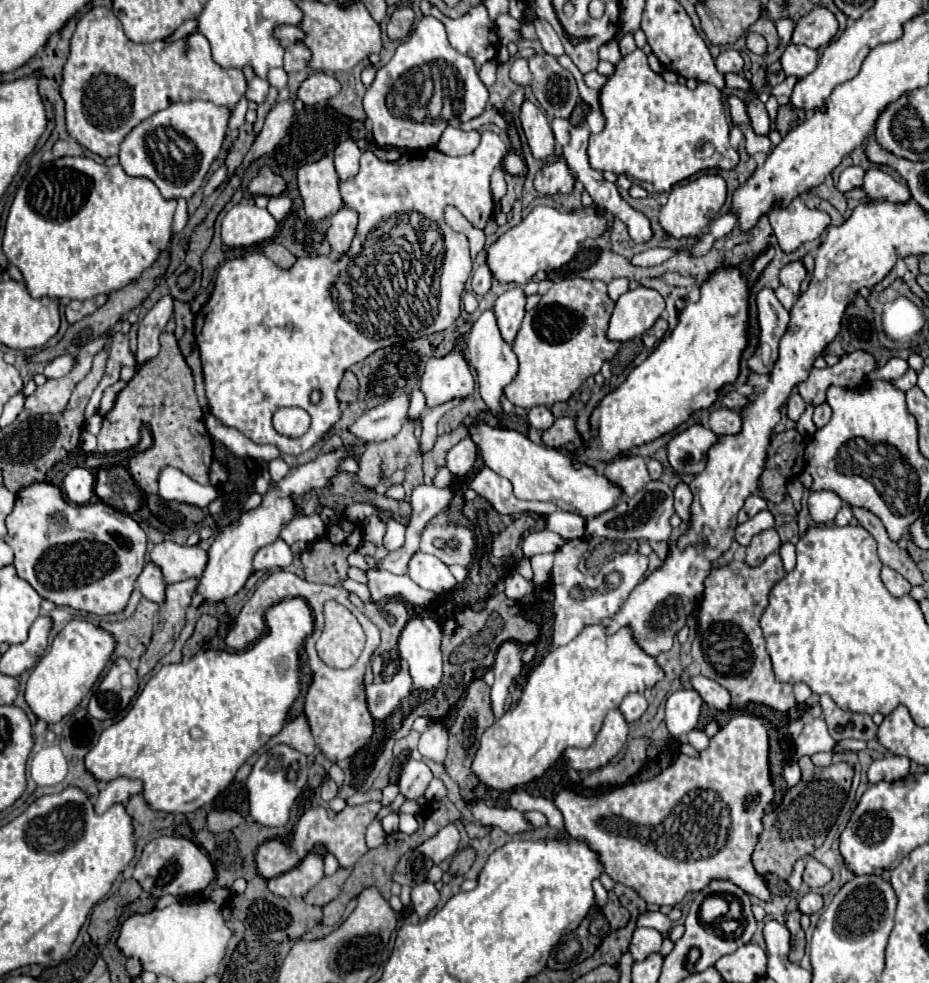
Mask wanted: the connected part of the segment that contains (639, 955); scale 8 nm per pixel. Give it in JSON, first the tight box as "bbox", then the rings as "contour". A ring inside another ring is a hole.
{"bbox":[629,927,662,961],"contour":[[[636,927],[632,935],[629,951],[634,961],[642,961],[650,954],[658,952],[662,946],[662,934],[652,928]]]}

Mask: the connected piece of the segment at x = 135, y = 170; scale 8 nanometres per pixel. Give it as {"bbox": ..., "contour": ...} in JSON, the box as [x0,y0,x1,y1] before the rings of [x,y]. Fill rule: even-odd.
{"bbox":[120,100,232,200],"contour":[[[194,100],[172,104],[166,110],[156,112],[148,120],[140,122],[120,146],[120,164],[128,176],[140,176],[152,180],[162,192],[164,200],[190,200],[202,186],[210,164],[222,150],[224,138],[228,136],[228,122],[232,110],[228,106],[216,106],[212,102]],[[186,152],[198,158],[198,168],[188,170],[184,166]]]}

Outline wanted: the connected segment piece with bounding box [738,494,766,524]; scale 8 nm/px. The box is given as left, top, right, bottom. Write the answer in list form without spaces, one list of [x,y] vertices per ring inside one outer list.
[[[758,494],[748,496],[744,508],[742,508],[740,514],[738,514],[738,522],[740,522],[740,524],[746,522],[750,516],[754,516],[756,512],[760,512],[760,510],[764,510],[764,508],[766,508],[766,500],[764,500],[762,496],[758,496]]]

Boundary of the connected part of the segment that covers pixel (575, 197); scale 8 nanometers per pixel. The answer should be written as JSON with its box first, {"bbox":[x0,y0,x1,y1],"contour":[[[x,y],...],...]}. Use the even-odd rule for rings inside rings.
{"bbox":[558,170,584,210],"contour":[[[570,170],[571,175],[575,178],[575,186],[573,191],[568,195],[559,195],[558,202],[563,205],[564,210],[580,210],[582,208],[581,195],[584,190],[582,183],[577,179],[576,175]]]}

